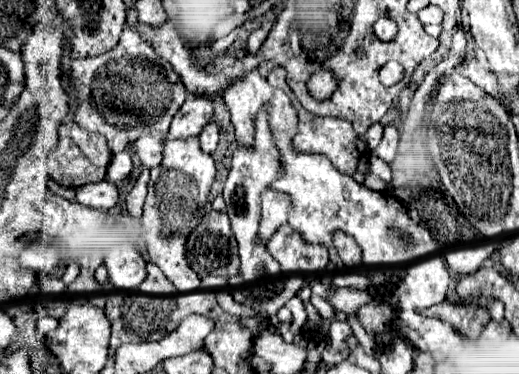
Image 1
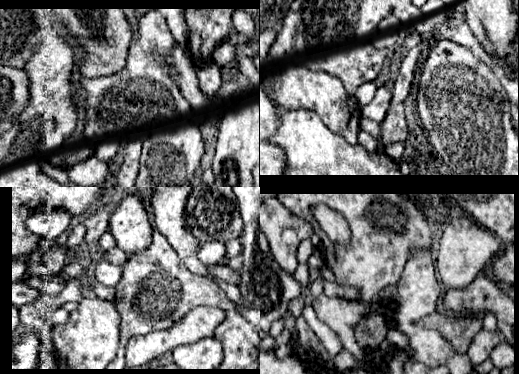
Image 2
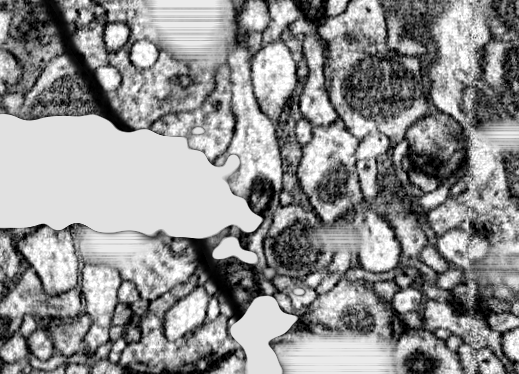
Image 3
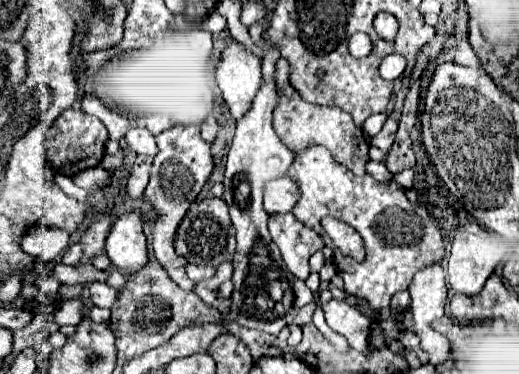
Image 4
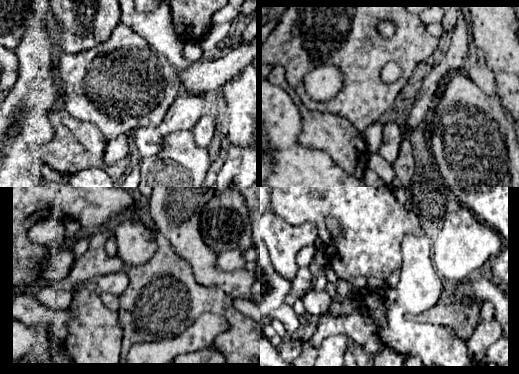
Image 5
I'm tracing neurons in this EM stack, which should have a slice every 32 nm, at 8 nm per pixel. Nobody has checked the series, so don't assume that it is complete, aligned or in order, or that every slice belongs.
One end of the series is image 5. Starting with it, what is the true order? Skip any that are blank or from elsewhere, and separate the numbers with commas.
5, 1, 2, 4, 3

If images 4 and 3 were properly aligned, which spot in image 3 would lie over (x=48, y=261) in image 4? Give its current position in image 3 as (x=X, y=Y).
(x=462, y=266)

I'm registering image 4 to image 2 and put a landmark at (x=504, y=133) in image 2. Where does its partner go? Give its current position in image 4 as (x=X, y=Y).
(x=510, y=160)

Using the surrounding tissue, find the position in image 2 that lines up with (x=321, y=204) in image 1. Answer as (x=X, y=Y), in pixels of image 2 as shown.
(x=312, y=163)

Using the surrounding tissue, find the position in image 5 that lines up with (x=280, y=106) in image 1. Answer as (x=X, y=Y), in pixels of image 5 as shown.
(x=281, y=104)

